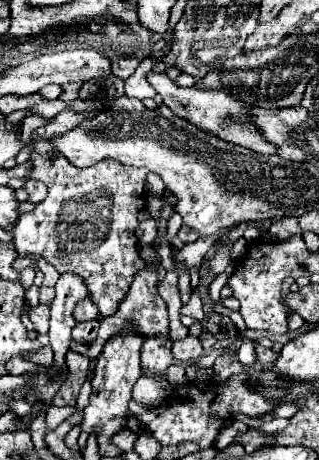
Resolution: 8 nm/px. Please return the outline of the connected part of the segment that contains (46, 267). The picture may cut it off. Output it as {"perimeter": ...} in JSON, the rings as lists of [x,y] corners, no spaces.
{"perimeter":[[[30,254],[27,255],[27,257],[34,259],[37,262],[39,270],[43,272],[43,286],[54,287],[60,277],[60,274],[54,269],[54,267],[47,263],[46,260],[39,255]]]}

